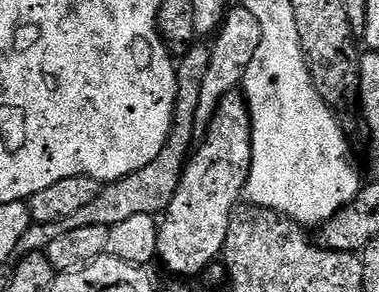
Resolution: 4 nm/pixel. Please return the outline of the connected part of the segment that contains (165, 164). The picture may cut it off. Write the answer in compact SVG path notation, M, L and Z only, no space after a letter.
M194 45L186 54L176 60L177 88L175 89L175 109L173 110L173 124L171 133L155 161L151 165L143 165L135 173L106 183L101 192L87 205L87 209L79 209L75 217L67 217L58 223L33 223L17 246L21 253L41 253L55 241L55 237L63 237L63 233L71 233L71 229L83 229L87 225L103 225L114 227L119 221L127 221L130 217L151 215L160 216L171 205L171 197L175 197L175 189L179 189L181 175L185 172L191 152L195 147L193 134L199 131L195 121L195 113L199 113L199 89L203 89L203 80L207 69L211 69L211 50L208 46Z

